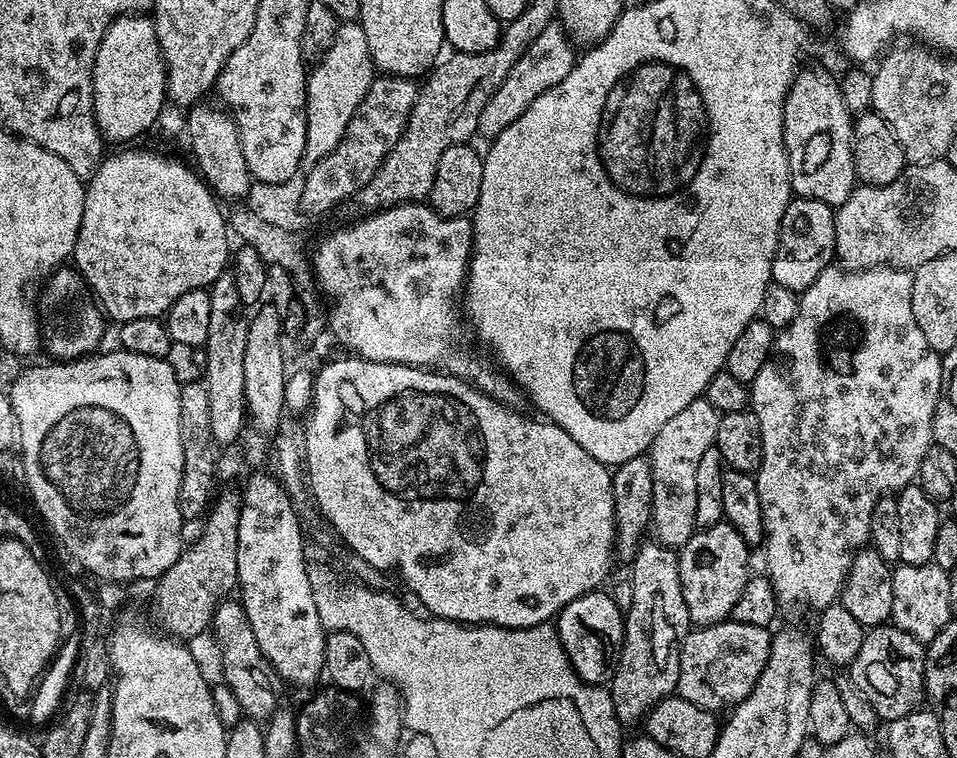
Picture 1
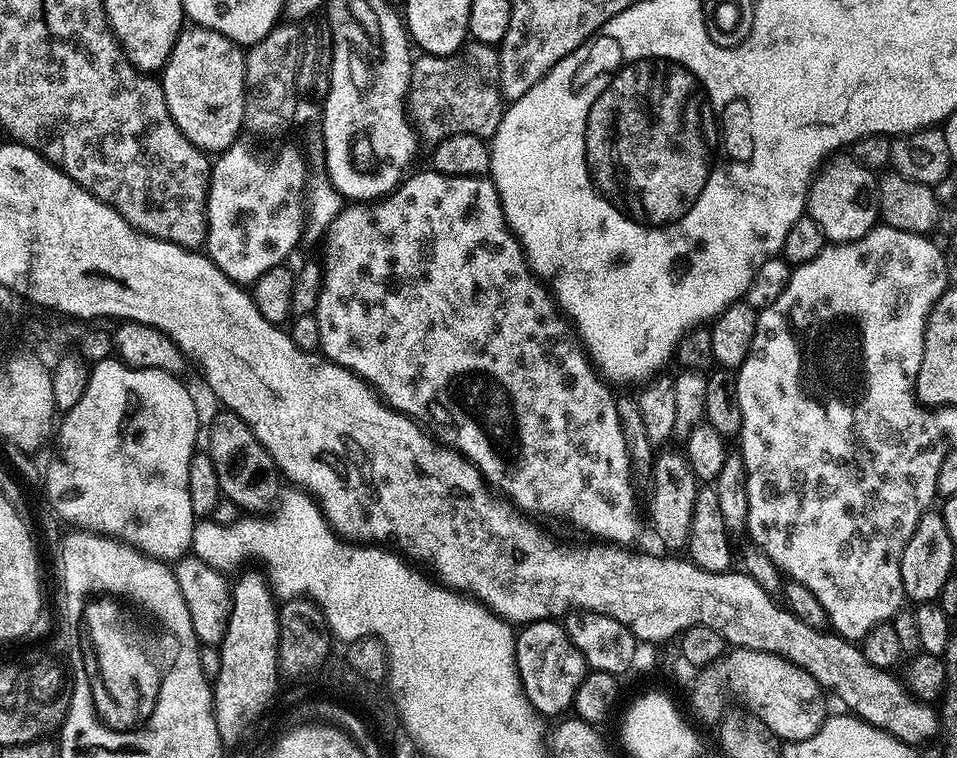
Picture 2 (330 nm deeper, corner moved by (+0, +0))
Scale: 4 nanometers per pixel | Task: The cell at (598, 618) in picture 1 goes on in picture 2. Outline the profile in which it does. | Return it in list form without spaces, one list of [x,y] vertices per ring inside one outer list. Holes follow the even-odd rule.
[[[539,620],[538,622],[534,622],[533,624],[523,625],[515,633],[516,638],[516,673],[519,676],[519,684],[520,687],[524,691],[524,697],[530,701],[535,707],[536,711],[540,713],[541,717],[549,718],[548,716],[556,716],[559,717],[561,714],[559,712],[569,711],[572,708],[572,700],[576,697],[576,691],[578,690],[578,686],[583,682],[584,677],[586,675],[586,665],[584,663],[584,659],[581,654],[575,647],[573,647],[572,643],[568,641],[568,636],[565,635],[563,627],[559,623],[556,623],[553,620]]]

